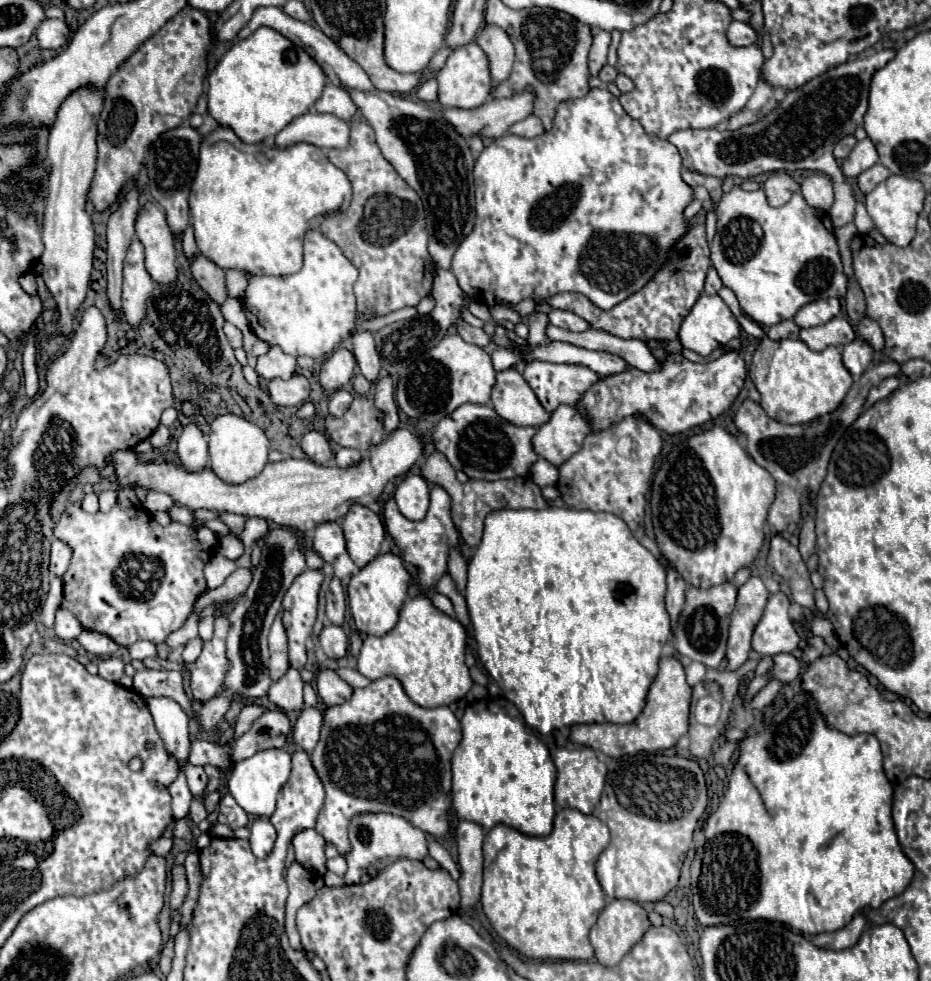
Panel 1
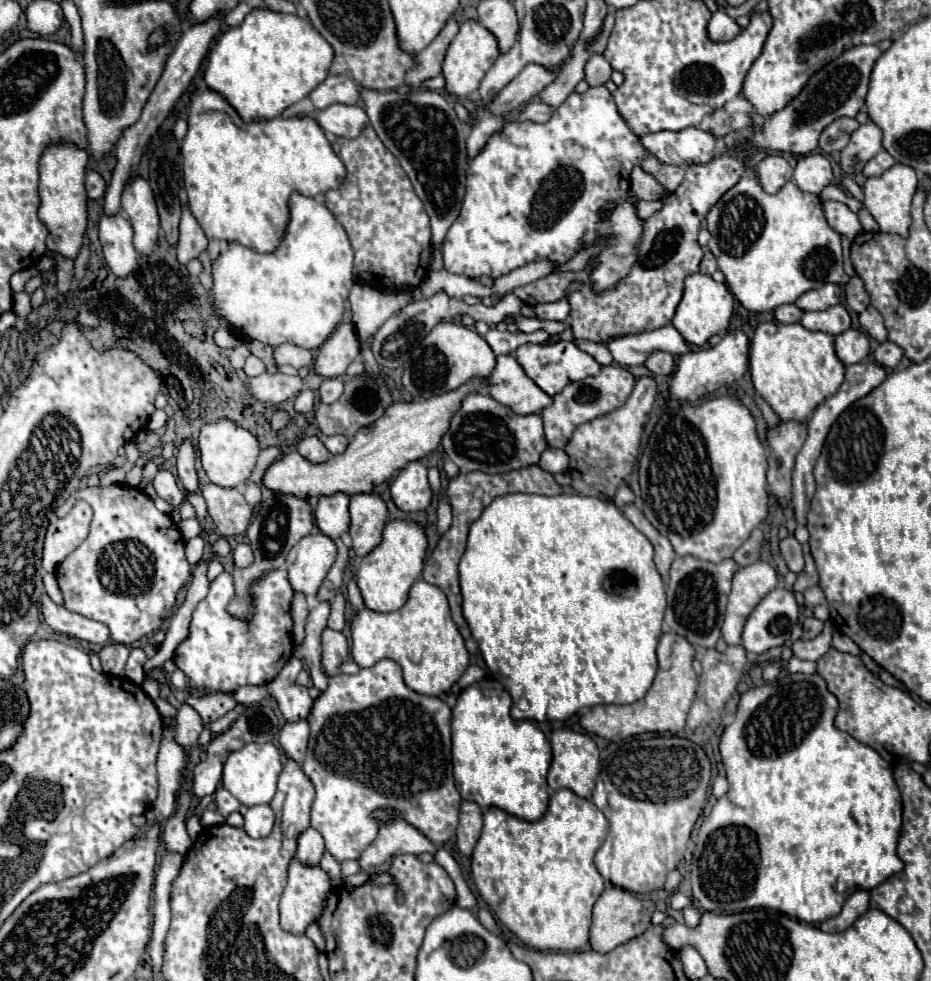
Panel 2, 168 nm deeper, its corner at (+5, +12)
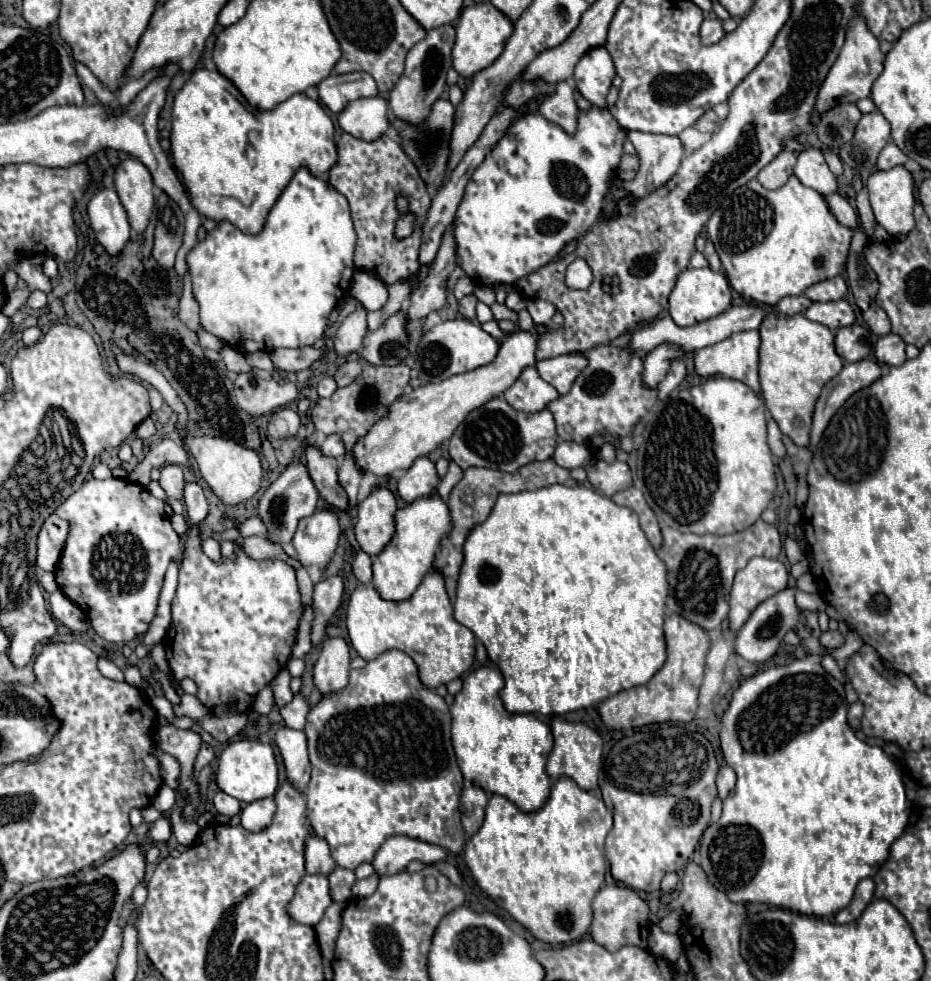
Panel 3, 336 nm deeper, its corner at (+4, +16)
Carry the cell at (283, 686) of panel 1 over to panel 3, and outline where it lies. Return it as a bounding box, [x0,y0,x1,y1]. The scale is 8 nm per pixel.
[280,694,308,730]

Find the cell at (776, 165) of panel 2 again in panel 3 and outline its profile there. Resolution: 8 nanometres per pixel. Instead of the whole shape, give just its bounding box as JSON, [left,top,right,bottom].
[758,150,796,190]

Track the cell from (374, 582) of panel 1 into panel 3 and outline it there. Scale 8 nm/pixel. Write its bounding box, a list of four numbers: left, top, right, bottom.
[372,496,452,600]

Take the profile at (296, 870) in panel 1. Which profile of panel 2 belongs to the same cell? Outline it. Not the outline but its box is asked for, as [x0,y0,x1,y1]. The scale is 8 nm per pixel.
[279,858,333,936]

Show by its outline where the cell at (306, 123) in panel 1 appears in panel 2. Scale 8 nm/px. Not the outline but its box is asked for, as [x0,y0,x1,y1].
[315,104,367,138]

